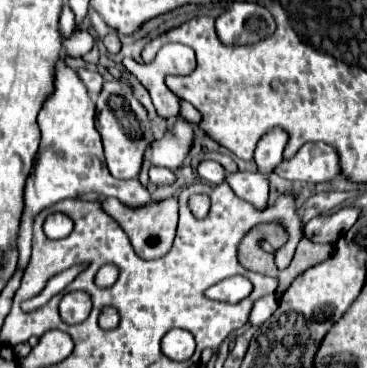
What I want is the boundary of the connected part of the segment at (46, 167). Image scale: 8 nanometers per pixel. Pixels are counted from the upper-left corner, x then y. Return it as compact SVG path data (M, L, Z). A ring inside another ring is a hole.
M57 66L53 74L53 92L45 98L43 108L39 112L39 128L41 128L41 146L33 164L33 172L27 178L23 192L23 214L17 232L17 252L19 262L17 270L23 270L29 264L31 254L31 216L49 208L65 198L75 198L90 192L104 197L114 196L123 204L137 208L151 202L147 188L139 180L117 180L109 174L103 160L101 136L95 130L95 104L91 102L85 86L81 86L79 76L69 66ZM67 156L67 162L63 162Z

